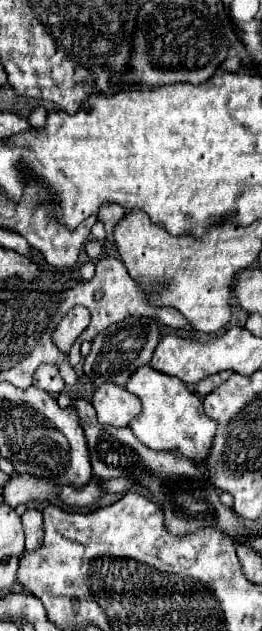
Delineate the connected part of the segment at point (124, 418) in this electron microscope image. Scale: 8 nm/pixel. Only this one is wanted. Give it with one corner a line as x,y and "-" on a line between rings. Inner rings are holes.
101,384
93,394
97,420
111,426
129,426
131,418
139,414
139,398
117,384

